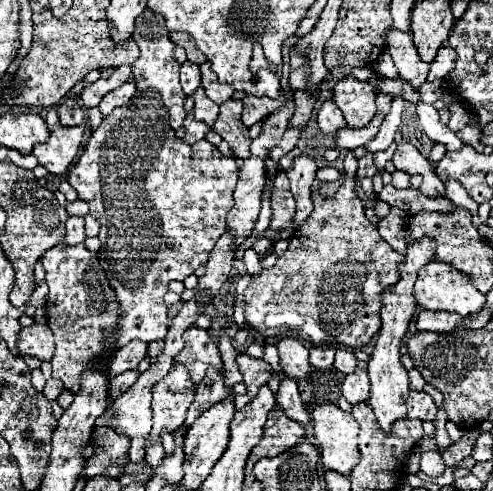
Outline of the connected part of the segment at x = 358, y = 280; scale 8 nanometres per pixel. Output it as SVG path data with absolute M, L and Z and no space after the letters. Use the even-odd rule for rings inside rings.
M325 166L317 170L313 182L313 204L315 210L289 238L289 248L269 270L263 270L259 276L251 278L249 288L243 294L243 312L247 324L261 332L265 338L291 336L297 340L309 340L311 346L345 346L361 348L373 340L379 332L379 310L381 294L385 288L393 286L399 280L397 266L403 262L403 254L395 252L377 232L377 228L365 218L365 208L359 196L355 194L355 178L343 176L337 168ZM343 180L337 194L323 198L319 188L323 182Z

